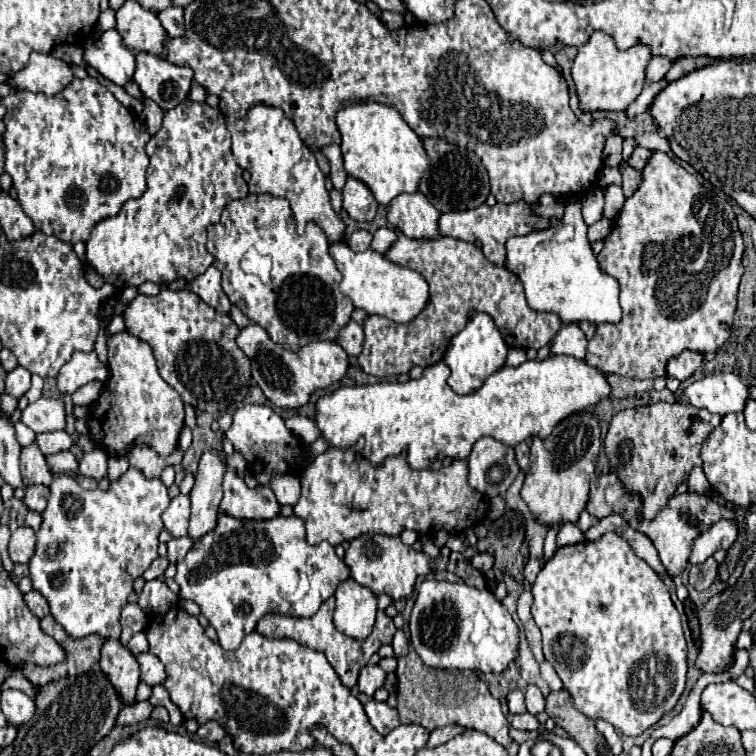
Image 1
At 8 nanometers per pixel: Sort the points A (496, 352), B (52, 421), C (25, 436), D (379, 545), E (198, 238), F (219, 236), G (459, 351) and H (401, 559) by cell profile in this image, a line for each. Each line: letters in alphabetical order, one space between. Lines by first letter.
A G
B
C
D H
E
F

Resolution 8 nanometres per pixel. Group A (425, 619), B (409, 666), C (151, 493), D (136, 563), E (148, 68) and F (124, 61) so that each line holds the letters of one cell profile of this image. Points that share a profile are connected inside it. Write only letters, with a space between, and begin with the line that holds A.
A
B
C D
E
F

